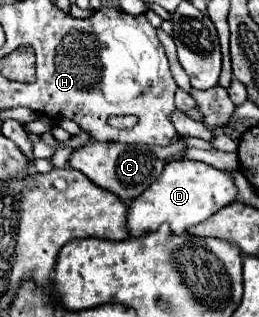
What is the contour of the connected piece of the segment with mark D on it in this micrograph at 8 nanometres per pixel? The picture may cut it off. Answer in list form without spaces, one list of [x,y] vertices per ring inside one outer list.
[[[178,160],[166,164],[162,176],[138,198],[128,204],[128,232],[132,238],[144,236],[168,222],[176,234],[184,234],[188,228],[204,222],[220,208],[236,200],[238,188],[230,174],[194,160]]]

